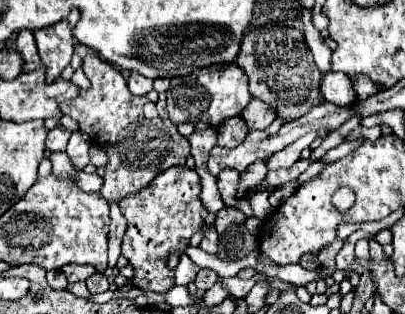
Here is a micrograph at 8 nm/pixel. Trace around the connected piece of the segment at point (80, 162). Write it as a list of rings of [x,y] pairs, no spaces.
[[[81,133],[71,135],[69,145],[67,145],[67,153],[77,169],[83,169],[89,163],[89,155],[87,155],[89,147],[91,147],[91,143],[89,143],[87,135],[81,135]]]

